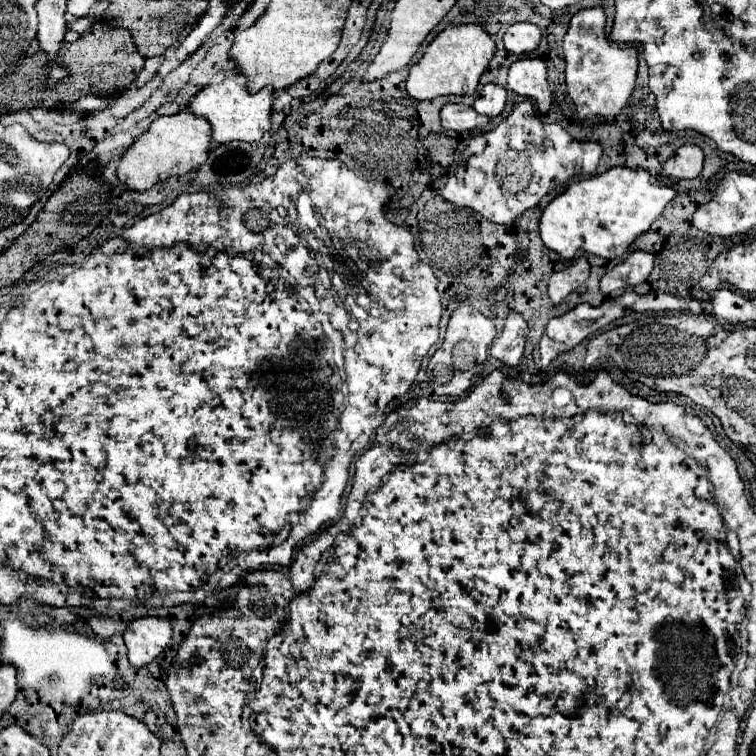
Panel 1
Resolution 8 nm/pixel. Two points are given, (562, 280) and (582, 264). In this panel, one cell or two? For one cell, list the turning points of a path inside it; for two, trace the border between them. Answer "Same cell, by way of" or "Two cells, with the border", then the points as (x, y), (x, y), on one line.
Same cell, by way of (573, 276)

